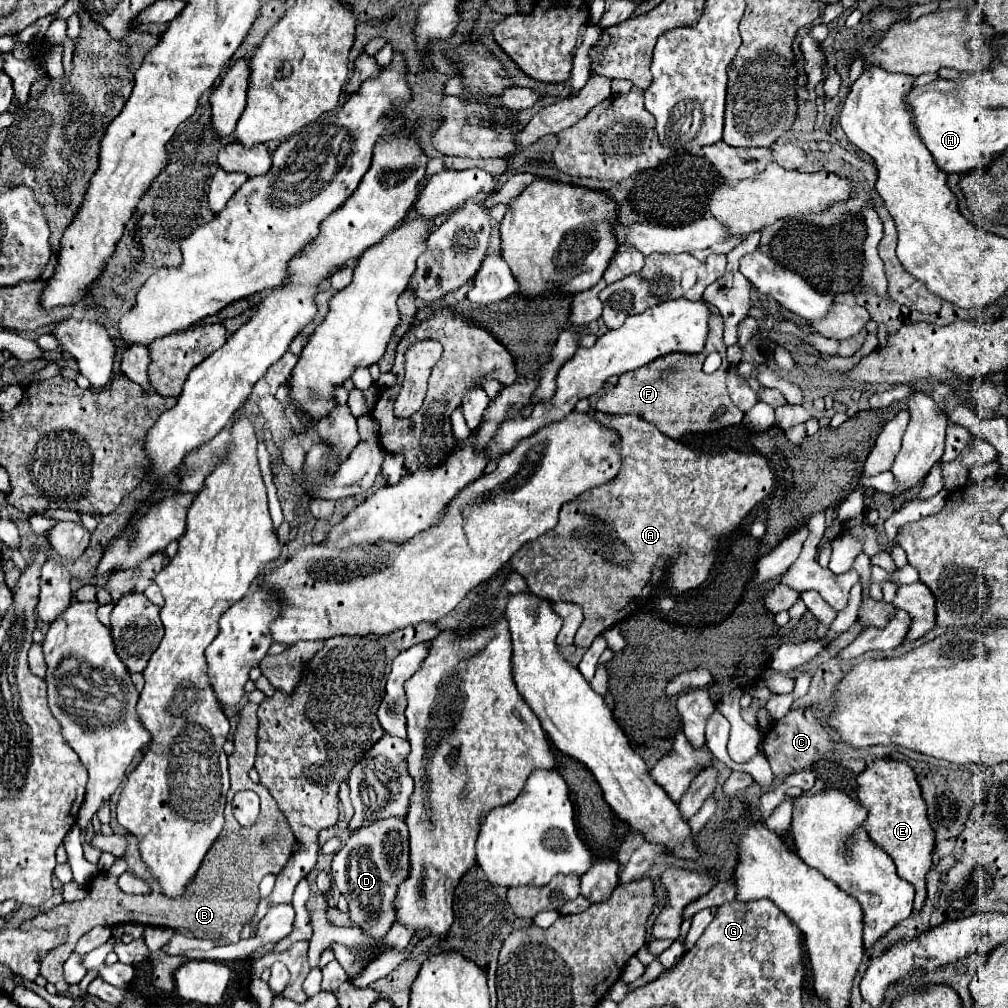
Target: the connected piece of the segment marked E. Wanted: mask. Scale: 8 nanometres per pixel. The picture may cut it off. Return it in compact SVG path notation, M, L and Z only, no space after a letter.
M876 760L874 766L866 768L858 776L858 800L868 806L868 818L864 822L868 836L892 856L898 876L916 888L914 910L920 910L926 900L924 878L932 868L934 830L928 822L926 802L916 782L914 770L906 762Z

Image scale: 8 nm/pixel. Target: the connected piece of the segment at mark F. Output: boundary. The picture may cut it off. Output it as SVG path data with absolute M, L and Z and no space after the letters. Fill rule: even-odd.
M714 318L704 354L698 356L670 354L652 362L652 366L642 366L640 370L632 370L632 374L622 374L618 384L612 386L596 402L596 410L604 414L630 412L650 422L660 418L660 424L654 426L672 440L680 440L684 434L708 434L708 432L716 432L740 424L744 412L740 412L734 406L726 388L726 368L730 364L726 360L726 346L722 342L722 332L724 332L722 318ZM710 352L718 352L722 356L722 366L714 374L704 374L702 364Z

